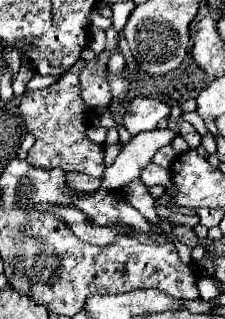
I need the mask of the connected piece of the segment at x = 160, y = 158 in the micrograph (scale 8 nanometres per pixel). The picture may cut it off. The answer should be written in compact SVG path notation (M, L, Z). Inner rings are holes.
M165 145L165 147L161 147L161 149L155 153L153 163L155 163L155 165L159 165L159 167L163 167L163 169L169 169L175 157L177 157L177 153L175 153L173 145Z

